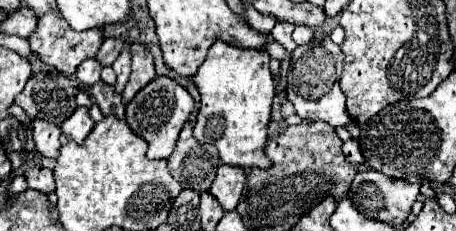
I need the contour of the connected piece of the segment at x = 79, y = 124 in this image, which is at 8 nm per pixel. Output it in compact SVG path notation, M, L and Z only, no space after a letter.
M76 108L76 112L68 120L64 120L60 126L62 134L70 136L78 144L86 140L86 136L90 134L92 128L94 128L94 120L90 118L88 108Z

